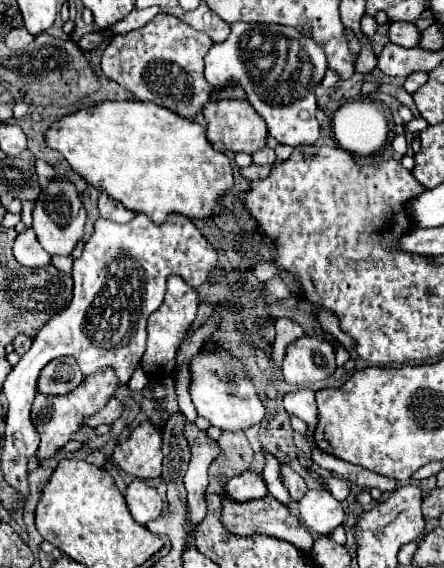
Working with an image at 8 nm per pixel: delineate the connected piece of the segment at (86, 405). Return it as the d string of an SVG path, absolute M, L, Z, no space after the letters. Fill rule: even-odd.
M112 367L98 369L96 373L84 377L84 381L70 391L68 395L62 397L52 397L52 395L36 395L32 403L32 423L36 431L40 433L40 447L38 447L38 459L50 459L58 453L60 447L64 447L74 433L78 433L84 425L84 419L98 413L110 397L114 397L116 389L120 387L120 381L114 373Z

